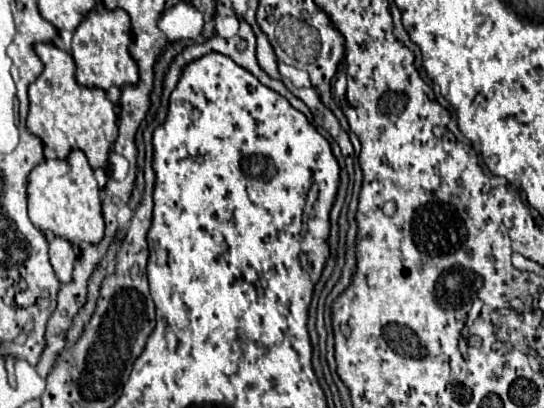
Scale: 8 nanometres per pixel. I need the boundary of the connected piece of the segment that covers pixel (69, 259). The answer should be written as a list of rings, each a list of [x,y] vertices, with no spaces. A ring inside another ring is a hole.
[[[48,235],[48,251],[50,251],[50,265],[54,267],[56,277],[60,283],[68,283],[72,279],[72,269],[76,261],[76,253],[72,245],[56,235]]]

